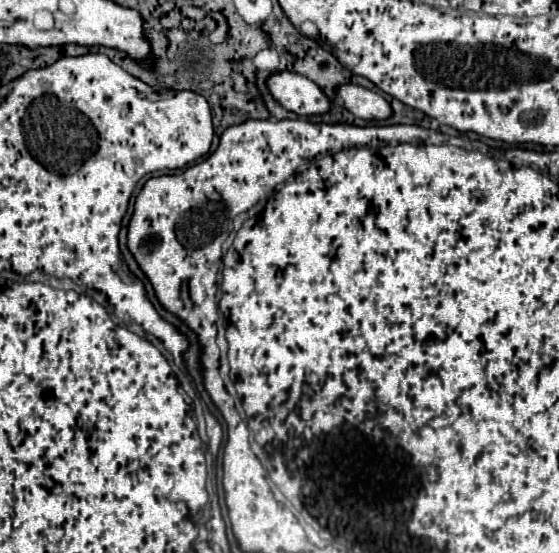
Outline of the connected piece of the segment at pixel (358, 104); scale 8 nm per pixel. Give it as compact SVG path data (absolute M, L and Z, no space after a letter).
M344 83L338 85L336 93L344 101L344 107L360 119L386 119L392 113L386 99L366 87Z

